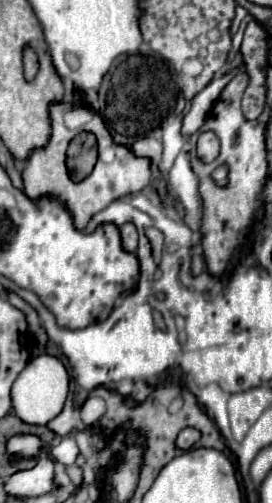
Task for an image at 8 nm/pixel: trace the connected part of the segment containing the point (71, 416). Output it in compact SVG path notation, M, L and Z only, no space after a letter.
M64 407L64 411L48 423L48 429L54 431L58 437L66 437L72 431L80 431L82 421L78 419L78 409L76 407Z

